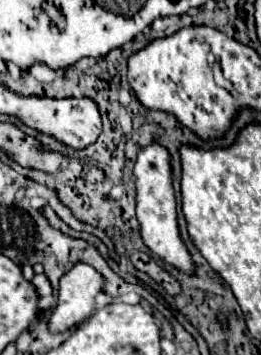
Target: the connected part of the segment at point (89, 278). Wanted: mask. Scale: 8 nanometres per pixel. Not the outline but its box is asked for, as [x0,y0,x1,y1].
[49,263,105,333]

